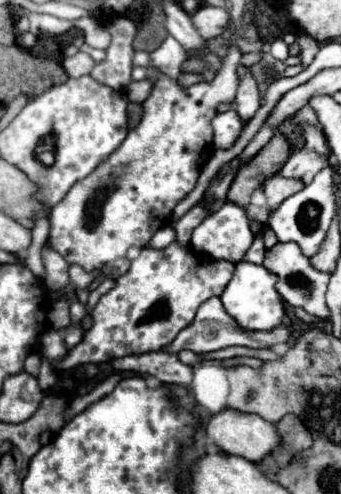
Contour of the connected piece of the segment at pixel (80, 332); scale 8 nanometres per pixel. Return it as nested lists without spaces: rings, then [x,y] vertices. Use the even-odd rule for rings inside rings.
[[[82,324],[71,325],[64,330],[64,340],[67,345],[68,350],[71,350],[75,345],[77,345],[84,335],[84,329]]]

